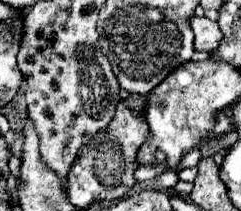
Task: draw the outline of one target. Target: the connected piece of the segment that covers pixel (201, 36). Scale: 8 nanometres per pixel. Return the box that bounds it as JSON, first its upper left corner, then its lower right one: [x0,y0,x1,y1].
[191,17,223,51]

